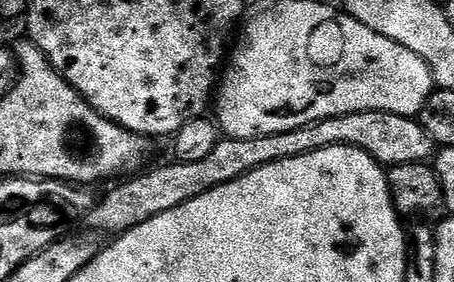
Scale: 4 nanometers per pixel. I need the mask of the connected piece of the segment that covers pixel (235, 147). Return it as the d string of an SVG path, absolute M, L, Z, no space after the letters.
M387 112L344 114L309 124L300 130L288 130L284 134L268 134L243 140L222 138L216 150L212 150L212 154L208 154L208 158L201 162L169 162L160 165L155 172L146 172L143 176L131 175L126 178L131 180L123 179L118 182L123 184L115 183L115 188L94 209L89 209L90 224L95 228L95 233L121 234L148 222L148 218L156 218L156 214L176 210L176 206L184 206L184 202L192 202L192 198L200 198L200 194L208 194L208 190L216 190L216 186L224 186L260 166L337 144L350 144L353 148L364 150L379 164L390 168L405 164L425 164L436 152L434 139L422 129L417 119Z

